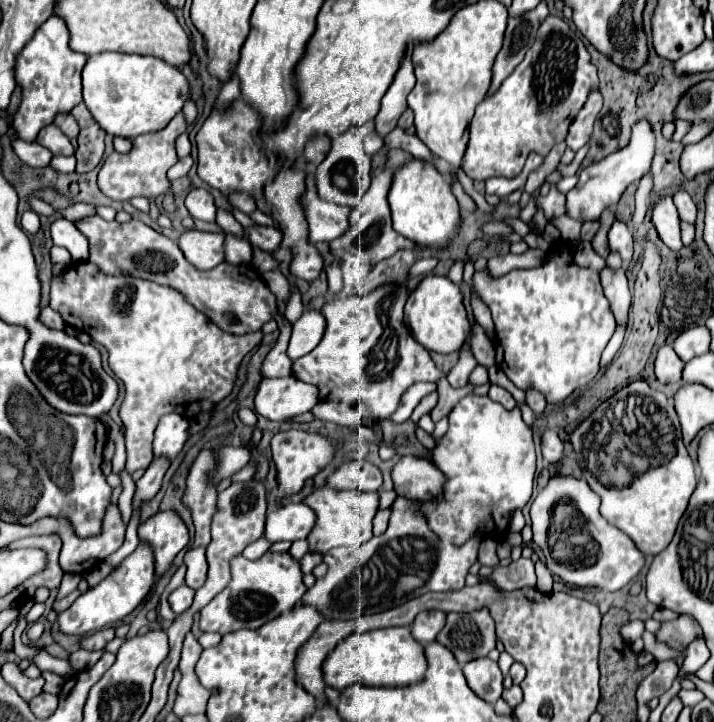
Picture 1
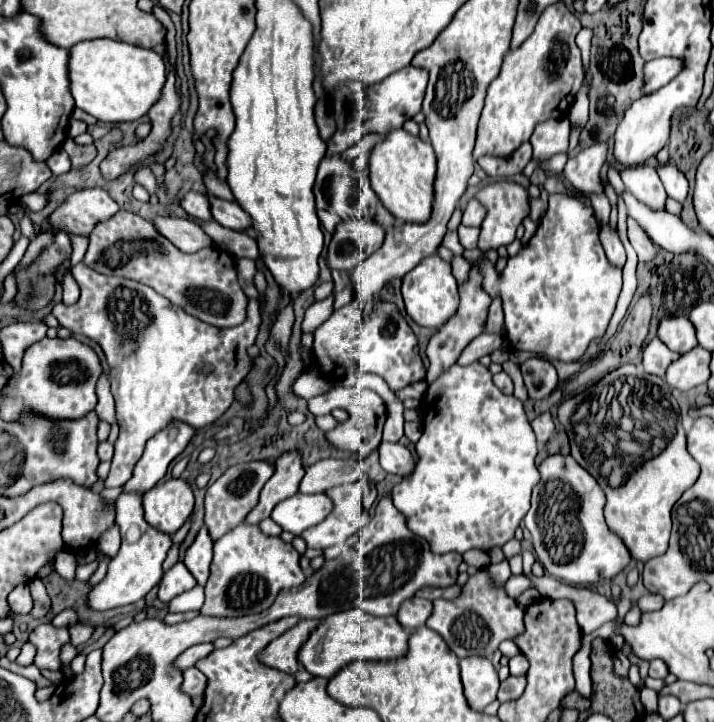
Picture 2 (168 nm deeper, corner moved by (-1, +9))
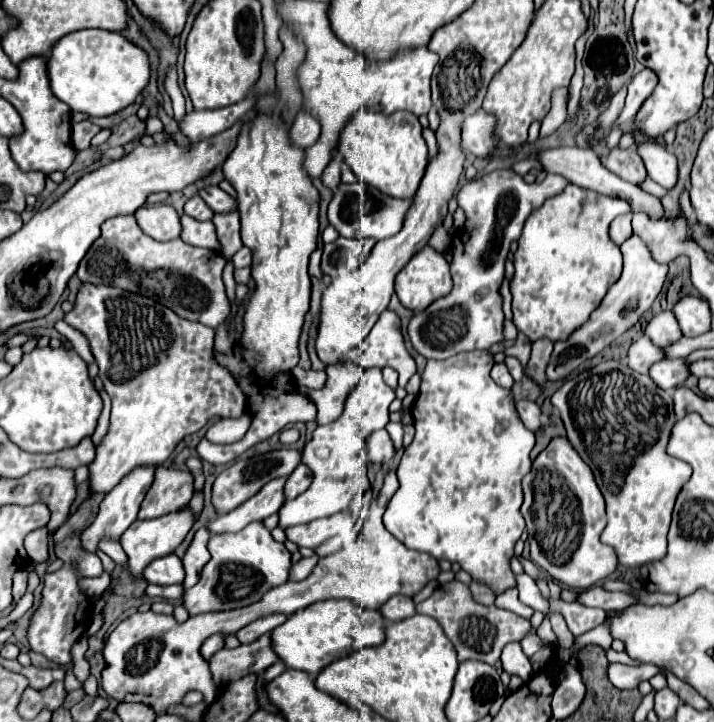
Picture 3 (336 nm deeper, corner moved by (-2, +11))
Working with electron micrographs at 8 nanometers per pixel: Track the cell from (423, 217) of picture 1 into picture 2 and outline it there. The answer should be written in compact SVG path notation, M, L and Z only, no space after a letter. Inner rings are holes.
M394 129L386 133L384 141L370 151L370 179L382 205L402 223L426 223L434 211L434 181L436 181L436 155L430 143Z

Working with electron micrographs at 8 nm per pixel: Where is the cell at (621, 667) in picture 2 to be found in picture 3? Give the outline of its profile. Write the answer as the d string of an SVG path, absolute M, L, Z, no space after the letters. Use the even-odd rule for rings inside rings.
M611 663L609 665L609 681L617 689L637 689L637 685L641 681L647 681L657 673L659 673L659 667L649 665L649 663L641 663L637 667L623 663Z

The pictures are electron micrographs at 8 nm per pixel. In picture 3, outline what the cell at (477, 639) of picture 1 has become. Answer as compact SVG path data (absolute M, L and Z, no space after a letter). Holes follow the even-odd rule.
M449 581L449 583L439 585L433 591L433 595L429 599L421 601L419 605L415 605L415 609L421 615L433 617L441 625L443 633L453 643L459 661L475 659L475 661L495 665L501 657L503 647L511 641L521 641L525 637L525 633L531 629L529 619L523 619L505 609L497 609L495 605L485 607L485 605L475 603L469 593L469 587L459 581Z

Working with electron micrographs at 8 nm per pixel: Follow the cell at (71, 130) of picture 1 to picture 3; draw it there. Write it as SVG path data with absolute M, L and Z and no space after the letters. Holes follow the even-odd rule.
M79 121L79 123L73 123L71 127L71 139L73 139L73 145L75 149L83 151L83 149L89 149L89 141L93 135L99 133L99 127L93 125L91 121Z

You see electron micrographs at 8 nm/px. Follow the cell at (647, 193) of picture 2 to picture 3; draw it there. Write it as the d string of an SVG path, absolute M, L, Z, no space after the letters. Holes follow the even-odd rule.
M613 147L609 153L599 151L599 159L601 163L615 175L619 175L621 179L629 181L629 183L641 183L647 177L645 165L641 161L641 157L637 157L635 149L621 149L621 147Z

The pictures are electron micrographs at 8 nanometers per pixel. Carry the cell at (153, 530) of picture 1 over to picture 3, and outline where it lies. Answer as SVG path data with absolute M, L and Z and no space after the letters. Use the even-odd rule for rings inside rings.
M159 465L155 479L145 493L139 509L139 519L153 519L173 509L183 509L193 497L193 475L187 469Z

